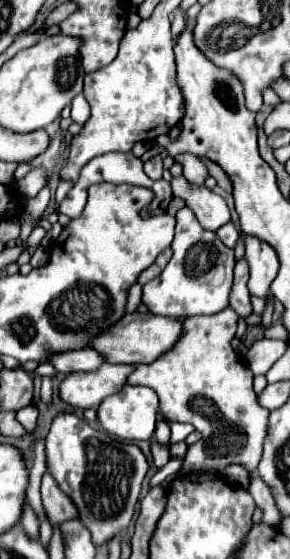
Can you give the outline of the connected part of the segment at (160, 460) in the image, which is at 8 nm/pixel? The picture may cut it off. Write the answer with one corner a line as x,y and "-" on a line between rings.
155,440
151,442
151,452
153,452
153,462
155,462
157,468
163,468
167,464
169,456
171,456
169,448
167,446
159,446

